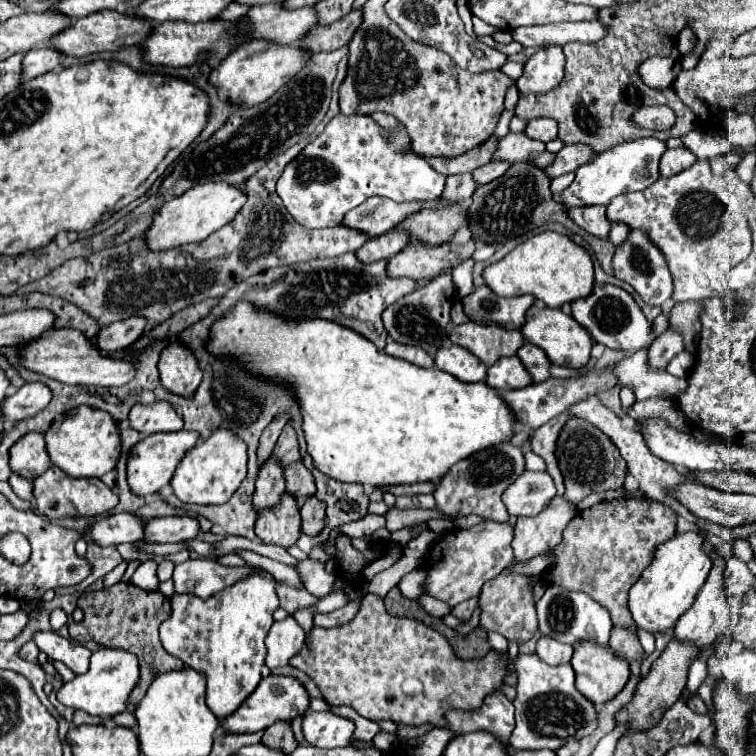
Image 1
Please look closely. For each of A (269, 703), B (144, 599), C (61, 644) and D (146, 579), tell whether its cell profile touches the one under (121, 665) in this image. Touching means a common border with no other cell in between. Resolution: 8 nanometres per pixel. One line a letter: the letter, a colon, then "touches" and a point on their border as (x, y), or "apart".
A: apart
B: touches (138, 669)
C: touches (88, 667)
D: apart

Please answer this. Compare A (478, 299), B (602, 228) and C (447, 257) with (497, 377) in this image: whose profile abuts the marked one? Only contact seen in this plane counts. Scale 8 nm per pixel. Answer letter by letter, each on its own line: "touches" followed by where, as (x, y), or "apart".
A: apart
B: apart
C: apart

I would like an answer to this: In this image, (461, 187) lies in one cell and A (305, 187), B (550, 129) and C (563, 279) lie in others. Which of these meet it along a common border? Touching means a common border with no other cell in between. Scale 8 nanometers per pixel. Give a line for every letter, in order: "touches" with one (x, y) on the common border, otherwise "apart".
A: touches (443, 188)
B: apart
C: apart

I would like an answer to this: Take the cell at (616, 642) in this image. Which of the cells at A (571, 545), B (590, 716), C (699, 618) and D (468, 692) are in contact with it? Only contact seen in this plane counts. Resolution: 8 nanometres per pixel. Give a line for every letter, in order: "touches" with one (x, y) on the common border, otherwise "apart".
A: touches (624, 626)
B: apart
C: apart
D: apart

